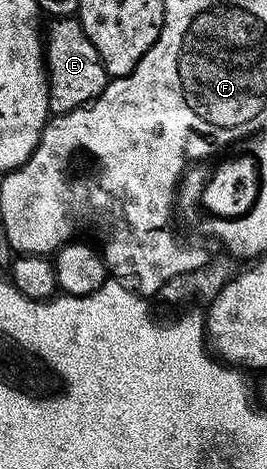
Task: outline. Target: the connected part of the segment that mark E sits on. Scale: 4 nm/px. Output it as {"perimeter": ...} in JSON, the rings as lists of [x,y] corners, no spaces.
{"perimeter":[[[60,17],[49,31],[46,31],[46,74],[48,76],[48,110],[53,116],[65,115],[79,107],[86,107],[93,99],[99,99],[110,82],[110,77],[98,57],[98,49],[86,37],[86,29],[79,18]]]}

